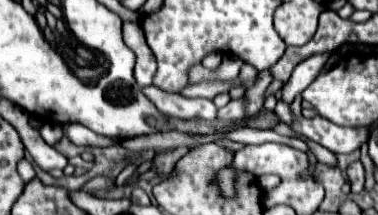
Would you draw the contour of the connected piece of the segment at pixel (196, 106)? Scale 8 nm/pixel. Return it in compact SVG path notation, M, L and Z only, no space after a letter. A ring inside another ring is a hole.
M148 85L142 89L142 93L156 105L156 109L166 117L178 117L178 119L216 119L216 107L208 99L188 99L184 95L164 93L154 85Z

